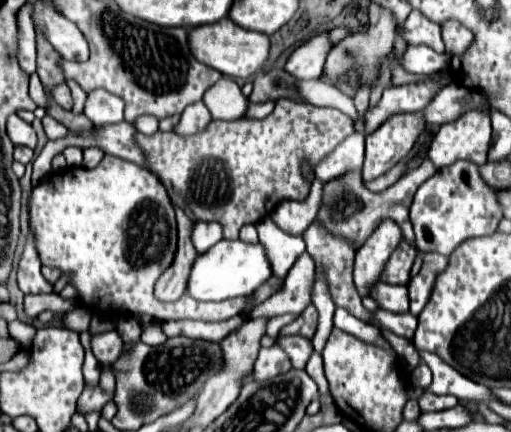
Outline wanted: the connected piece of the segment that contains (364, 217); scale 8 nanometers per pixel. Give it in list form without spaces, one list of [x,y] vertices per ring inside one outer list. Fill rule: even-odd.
[[[423,160],[423,166],[409,170],[391,188],[387,188],[385,192],[379,192],[379,194],[367,192],[367,188],[363,186],[361,174],[347,174],[347,178],[339,178],[335,182],[325,184],[325,200],[323,200],[323,206],[317,216],[329,230],[339,230],[339,234],[347,234],[347,238],[351,238],[351,242],[355,242],[355,248],[359,248],[371,236],[375,226],[379,226],[387,218],[391,218],[393,222],[399,224],[403,238],[411,246],[415,246],[415,234],[413,234],[413,228],[409,222],[409,206],[411,206],[411,200],[413,200],[413,194],[417,192],[417,188],[427,178],[431,178],[435,172],[437,172],[437,168],[429,160]]]

